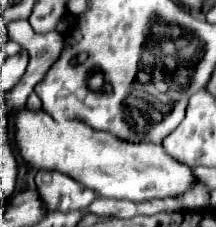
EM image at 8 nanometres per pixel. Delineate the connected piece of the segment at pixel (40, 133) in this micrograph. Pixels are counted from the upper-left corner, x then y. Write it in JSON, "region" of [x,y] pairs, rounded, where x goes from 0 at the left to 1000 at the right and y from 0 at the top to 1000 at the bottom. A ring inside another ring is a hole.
{"region":[[[102,480],[74,507],[74,639],[93,683],[148,736],[222,736],[296,753],[361,806],[509,877],[694,885],[769,877],[870,850],[926,806],[889,744],[796,700],[750,639],[713,630],[593,630],[519,586],[444,577],[380,533],[269,542],[213,489]]]}

